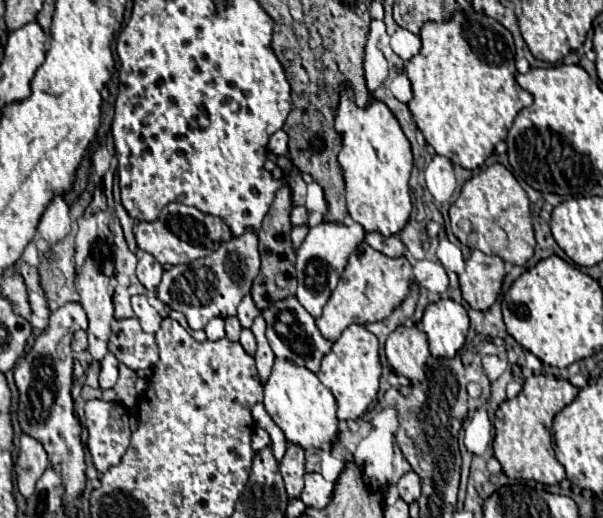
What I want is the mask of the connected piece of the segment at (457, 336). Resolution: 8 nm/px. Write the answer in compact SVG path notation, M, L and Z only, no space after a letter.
M441 299L425 309L421 329L427 335L431 355L449 359L455 357L457 351L465 345L469 317L459 303L451 299Z

